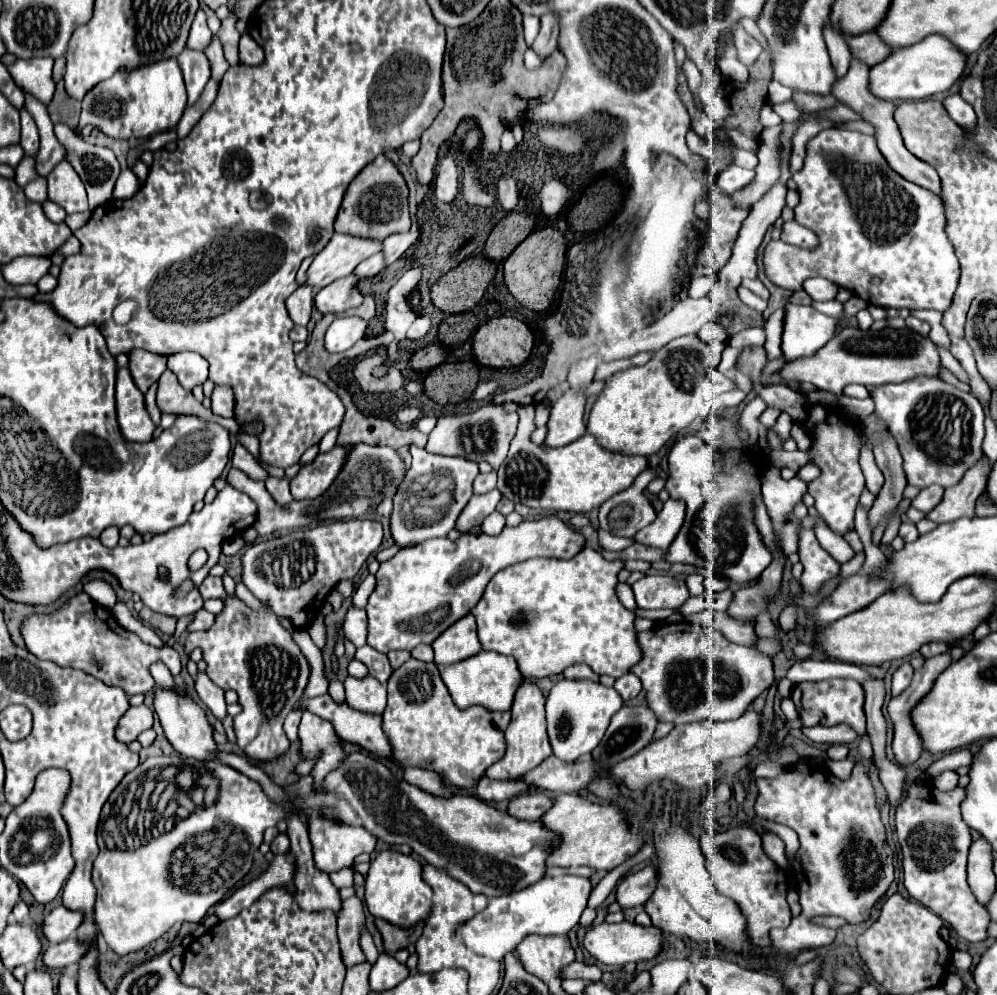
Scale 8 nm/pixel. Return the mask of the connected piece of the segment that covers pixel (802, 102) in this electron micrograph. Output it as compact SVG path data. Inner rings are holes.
M796 92L794 94L794 100L798 106L802 106L802 110L806 114L812 114L812 112L818 112L818 110L828 110L832 106L836 106L836 98L830 94L828 98L820 98L820 94L804 94L804 92Z

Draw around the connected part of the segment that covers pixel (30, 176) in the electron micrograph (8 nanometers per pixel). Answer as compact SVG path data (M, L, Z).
M22 158L22 162L16 166L16 176L14 176L14 180L16 180L16 184L18 186L26 186L30 180L34 180L38 174L36 174L36 170L34 170L34 160L32 158Z

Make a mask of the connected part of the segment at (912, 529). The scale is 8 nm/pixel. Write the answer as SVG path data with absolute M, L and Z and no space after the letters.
M904 522L904 524L900 526L898 536L900 536L904 542L914 542L914 540L918 538L918 530L916 530L916 526L914 526L912 522Z

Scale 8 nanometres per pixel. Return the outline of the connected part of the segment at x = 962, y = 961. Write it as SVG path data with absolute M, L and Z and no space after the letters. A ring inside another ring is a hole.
M955 951L952 955L952 963L959 969L968 970L972 965L972 957L967 951Z

